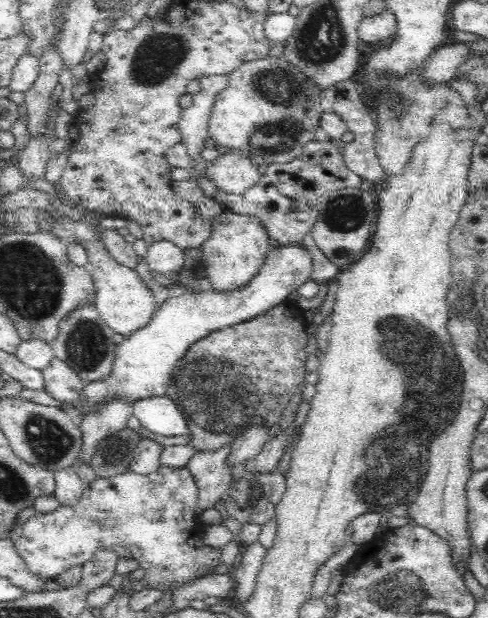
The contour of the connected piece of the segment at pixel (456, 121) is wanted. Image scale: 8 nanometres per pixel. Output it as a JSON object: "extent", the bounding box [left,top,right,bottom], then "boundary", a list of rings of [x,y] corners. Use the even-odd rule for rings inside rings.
{"extent":[351,60,470,176],"boundary":[[[365,60],[361,62],[361,68],[358,73],[351,79],[361,91],[361,95],[365,96],[366,107],[373,115],[375,123],[374,132],[374,147],[375,154],[379,157],[379,163],[387,176],[399,175],[402,176],[402,171],[410,165],[414,146],[419,141],[425,140],[433,130],[433,122],[439,117],[443,118],[450,125],[453,131],[463,131],[470,124],[468,107],[463,102],[461,94],[452,88],[449,82],[439,84],[431,84],[430,80],[423,79],[423,70],[426,70],[428,62],[423,62],[422,66],[413,68],[412,71],[405,72],[404,75],[395,75],[389,70],[382,70],[382,68],[365,66]]]}

